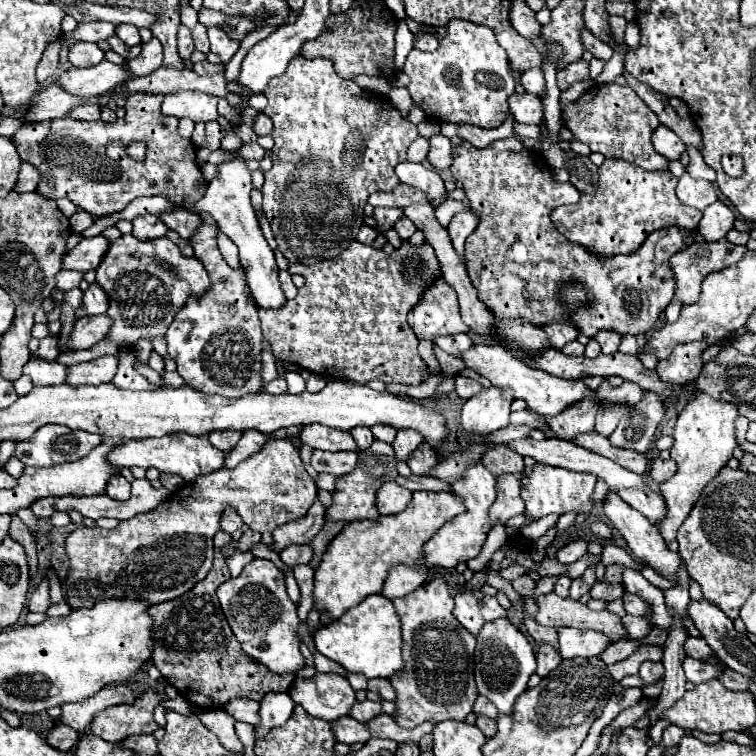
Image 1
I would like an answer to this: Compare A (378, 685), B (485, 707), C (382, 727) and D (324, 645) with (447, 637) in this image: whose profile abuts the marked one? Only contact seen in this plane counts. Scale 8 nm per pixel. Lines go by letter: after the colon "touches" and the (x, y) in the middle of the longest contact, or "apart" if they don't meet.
A: touches (392, 688)
B: touches (474, 703)
C: touches (409, 728)
D: touches (401, 638)

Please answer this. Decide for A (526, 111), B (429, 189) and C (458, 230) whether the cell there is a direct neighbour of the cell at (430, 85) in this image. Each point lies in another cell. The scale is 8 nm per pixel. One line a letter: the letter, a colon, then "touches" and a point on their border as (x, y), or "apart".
A: touches (507, 102)
B: apart
C: apart

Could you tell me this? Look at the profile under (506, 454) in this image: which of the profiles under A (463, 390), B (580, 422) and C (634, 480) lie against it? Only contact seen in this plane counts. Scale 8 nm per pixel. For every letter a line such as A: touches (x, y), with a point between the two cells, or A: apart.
A: apart
B: apart
C: touches (513, 450)

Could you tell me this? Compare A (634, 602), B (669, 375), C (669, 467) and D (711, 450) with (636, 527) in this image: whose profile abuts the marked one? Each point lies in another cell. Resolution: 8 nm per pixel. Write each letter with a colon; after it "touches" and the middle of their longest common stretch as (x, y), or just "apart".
A: apart
B: apart
C: apart
D: touches (664, 540)

